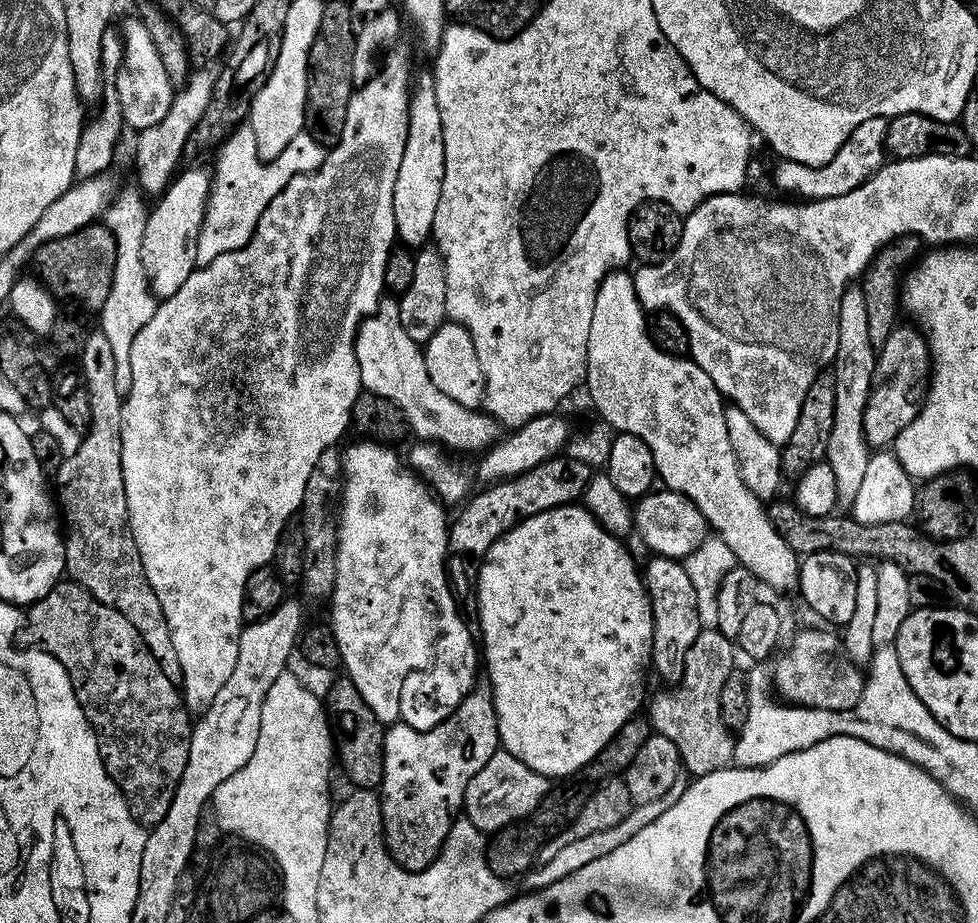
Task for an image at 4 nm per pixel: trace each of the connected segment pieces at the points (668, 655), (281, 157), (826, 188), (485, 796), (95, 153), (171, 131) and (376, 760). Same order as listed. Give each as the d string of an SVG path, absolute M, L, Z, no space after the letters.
M653 555L648 565L643 565L644 586L652 604L652 658L651 671L664 672L668 682L680 679L686 650L694 646L694 638L702 631L698 618L698 598L694 598L694 585L686 574L683 563L669 556Z
M244 122L237 126L220 144L215 153L216 169L210 172L208 205L204 221L196 239L196 262L203 266L214 262L218 254L238 250L250 242L258 226L258 218L266 206L295 176L310 176L322 166L326 155L325 145L319 144L306 130L298 133L294 142L278 154L278 158L267 162L261 160L252 125Z
M889 117L866 118L853 132L846 142L838 146L838 154L830 158L822 166L806 166L793 160L780 160L772 172L772 180L784 192L797 192L797 197L805 201L838 198L838 194L850 194L862 182L866 182L886 163L886 145L888 142Z
M498 750L492 755L490 762L486 762L486 766L482 766L482 770L478 770L474 778L470 778L462 812L470 818L470 822L474 822L474 826L478 826L480 832L491 834L523 816L529 816L538 802L542 802L549 787L549 777L530 770L530 766L526 766L526 762L518 762L514 754Z
M108 25L102 34L102 66L100 67L100 98L98 110L92 120L81 127L78 149L75 154L75 172L77 179L99 176L112 168L114 164L114 146L124 132L121 103L118 100L117 74L124 60L124 41L121 31L115 25Z
M202 66L191 71L184 87L181 87L173 95L171 108L166 117L162 118L157 125L146 127L137 133L137 150L133 163L138 176L137 185L145 195L158 196L171 184L178 170L176 166L183 159L183 150L188 135L194 130L194 126L200 122L200 118L208 107L216 76L217 71L208 66Z
M351 686L345 688L332 688L326 696L326 708L336 719L334 726L334 752L338 757L338 764L344 767L344 776L356 790L379 789L384 777L384 733L386 726L366 706L366 698L358 694L358 690Z

